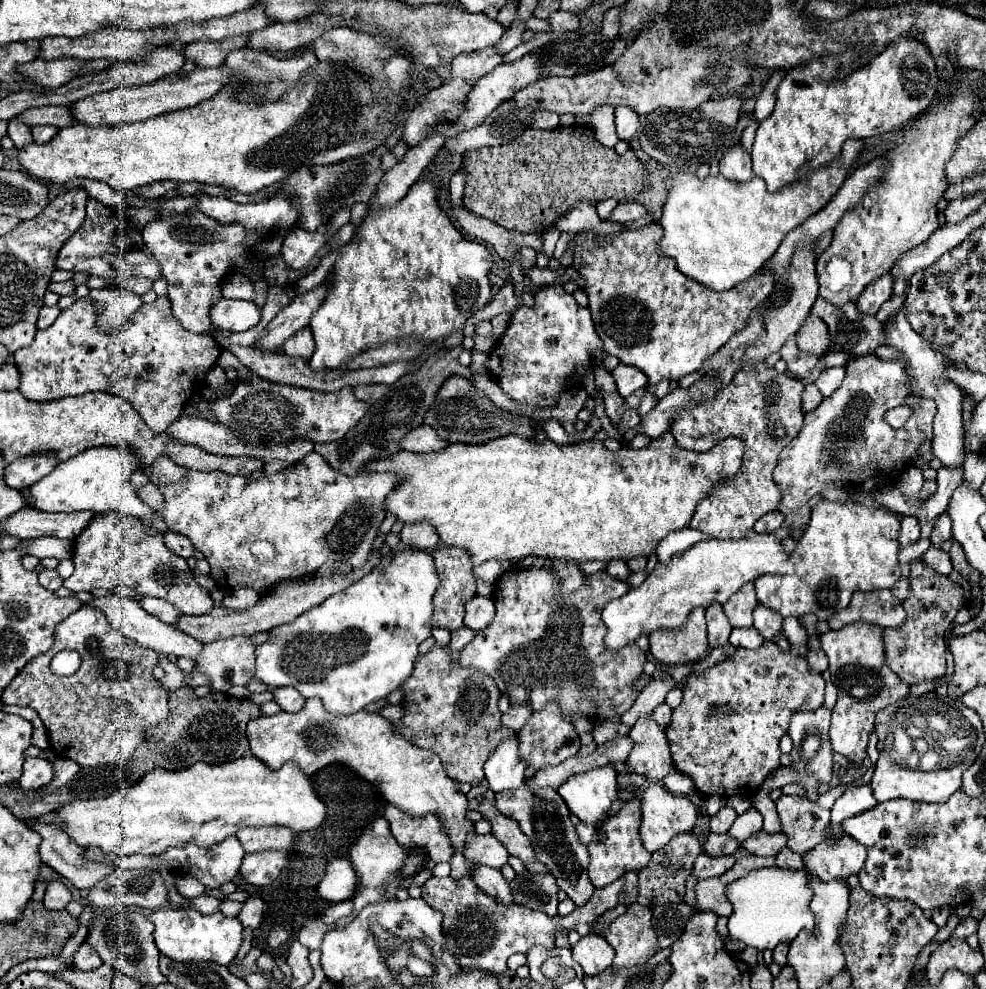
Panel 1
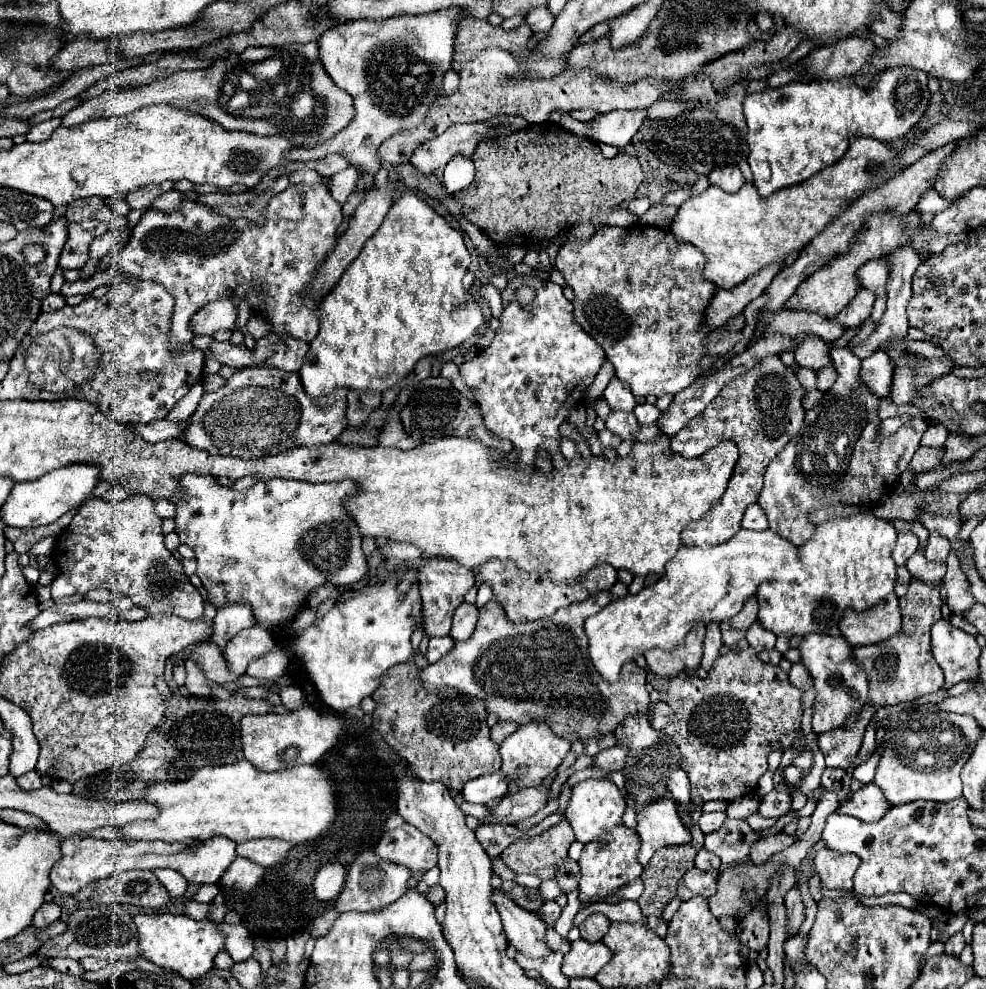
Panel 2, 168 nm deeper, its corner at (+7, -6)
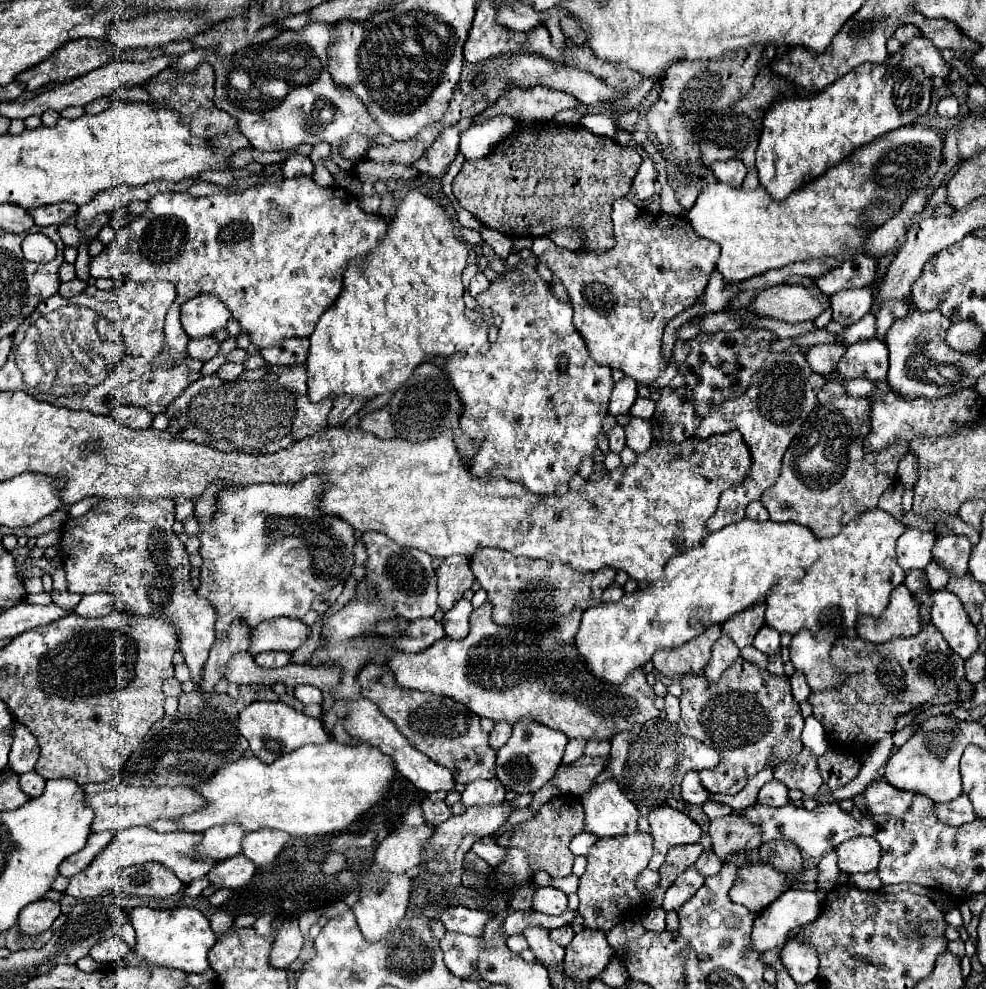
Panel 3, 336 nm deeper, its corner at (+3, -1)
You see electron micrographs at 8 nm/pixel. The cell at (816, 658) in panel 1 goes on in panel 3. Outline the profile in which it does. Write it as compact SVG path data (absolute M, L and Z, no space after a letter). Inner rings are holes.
M794 672L790 676L790 684L792 684L792 694L798 702L806 700L810 696L810 688L808 688L808 682L806 682L806 676L802 672Z

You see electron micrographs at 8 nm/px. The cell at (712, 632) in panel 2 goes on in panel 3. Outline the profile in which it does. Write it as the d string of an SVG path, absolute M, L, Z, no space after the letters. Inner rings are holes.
M722 634L716 644L712 646L712 656L710 656L710 662L704 670L704 676L710 680L710 682L716 682L722 672L738 658L738 646L726 636Z

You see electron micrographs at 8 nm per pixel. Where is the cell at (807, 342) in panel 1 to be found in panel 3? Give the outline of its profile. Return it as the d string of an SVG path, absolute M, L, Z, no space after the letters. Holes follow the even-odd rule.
M816 344L812 348L808 348L806 352L806 360L810 364L810 368L818 374L830 374L836 370L836 364L840 360L840 356L844 354L846 346L842 344Z

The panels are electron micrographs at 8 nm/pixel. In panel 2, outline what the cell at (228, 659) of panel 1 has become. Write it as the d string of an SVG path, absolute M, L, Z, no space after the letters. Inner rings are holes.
M254 625L250 629L242 629L234 639L228 641L224 649L224 657L228 661L228 667L234 675L246 673L246 667L250 661L262 657L276 645L274 633L266 627Z

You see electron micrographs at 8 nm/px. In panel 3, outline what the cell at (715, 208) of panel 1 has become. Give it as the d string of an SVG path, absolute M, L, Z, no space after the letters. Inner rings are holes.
M910 126L910 128L896 128L878 140L872 140L860 146L850 158L842 160L840 164L832 166L826 174L818 176L810 184L794 190L786 200L774 200L766 192L764 186L756 190L746 188L732 188L722 182L708 184L692 210L688 210L686 220L694 228L698 236L704 236L712 242L718 242L722 254L718 258L716 270L724 276L728 284L738 284L748 278L760 276L772 268L782 268L798 260L812 260L822 256L836 256L836 258L852 258L862 252L866 240L866 222L862 220L864 210L874 200L892 200L894 196L906 196L914 188L924 188L936 176L938 166L942 160L942 142L938 130L930 130L926 126Z

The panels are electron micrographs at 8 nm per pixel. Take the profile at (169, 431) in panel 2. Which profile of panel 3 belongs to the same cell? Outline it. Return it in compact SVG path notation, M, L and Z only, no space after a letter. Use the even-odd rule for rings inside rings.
M118 406L110 416L128 428L150 428L154 420L154 414L136 406Z

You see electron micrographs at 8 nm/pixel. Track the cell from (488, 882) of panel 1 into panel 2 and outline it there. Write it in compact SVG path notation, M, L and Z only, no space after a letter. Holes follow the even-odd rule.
M494 891L494 905L502 917L508 943L526 957L546 957L552 949L546 945L546 925L534 913L522 909L502 891Z

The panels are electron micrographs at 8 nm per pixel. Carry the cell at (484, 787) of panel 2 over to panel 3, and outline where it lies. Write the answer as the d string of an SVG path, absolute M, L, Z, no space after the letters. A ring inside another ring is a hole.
M496 778L492 780L474 780L466 786L462 792L462 804L464 806L484 806L484 804L494 804L504 800L504 786Z

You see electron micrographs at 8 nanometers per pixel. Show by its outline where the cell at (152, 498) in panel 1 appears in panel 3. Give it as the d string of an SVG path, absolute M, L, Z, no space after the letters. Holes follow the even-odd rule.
M176 498L174 500L174 504L176 504L176 520L184 520L184 518L188 518L188 516L192 516L194 514L194 502L192 500L184 500L184 498Z

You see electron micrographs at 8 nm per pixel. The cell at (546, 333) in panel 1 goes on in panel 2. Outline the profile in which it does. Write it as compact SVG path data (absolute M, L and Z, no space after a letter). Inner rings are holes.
M514 275L502 291L502 307L504 311L500 315L500 329L496 331L494 341L474 359L464 361L460 365L460 375L480 407L486 429L498 437L510 439L518 451L516 465L520 469L532 469L538 451L556 453L560 449L562 435L558 429L568 419L570 411L584 399L586 389L604 363L604 351L576 323L572 315L572 303L564 297L562 287L548 279L538 279L534 275ZM520 285L530 285L536 289L536 299L532 305L522 307L514 299L514 291Z

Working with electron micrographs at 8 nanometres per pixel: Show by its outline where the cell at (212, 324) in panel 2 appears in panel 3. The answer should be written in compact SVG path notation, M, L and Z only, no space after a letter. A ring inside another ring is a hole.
M202 294L188 300L182 306L182 314L180 314L182 328L190 338L214 334L218 328L224 328L230 318L232 314L226 308L226 304L210 294Z

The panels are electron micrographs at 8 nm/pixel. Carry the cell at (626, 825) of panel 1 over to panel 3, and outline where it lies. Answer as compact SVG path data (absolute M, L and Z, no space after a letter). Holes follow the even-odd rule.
M628 834L628 836L614 836L614 838L598 838L596 844L590 848L586 860L586 872L580 878L578 886L578 898L580 898L580 916L584 918L586 928L596 928L602 932L610 932L626 912L629 916L640 916L643 913L643 907L638 906L640 902L646 900L644 894L640 894L634 886L636 876L648 866L648 860L652 856L652 836L650 834Z

